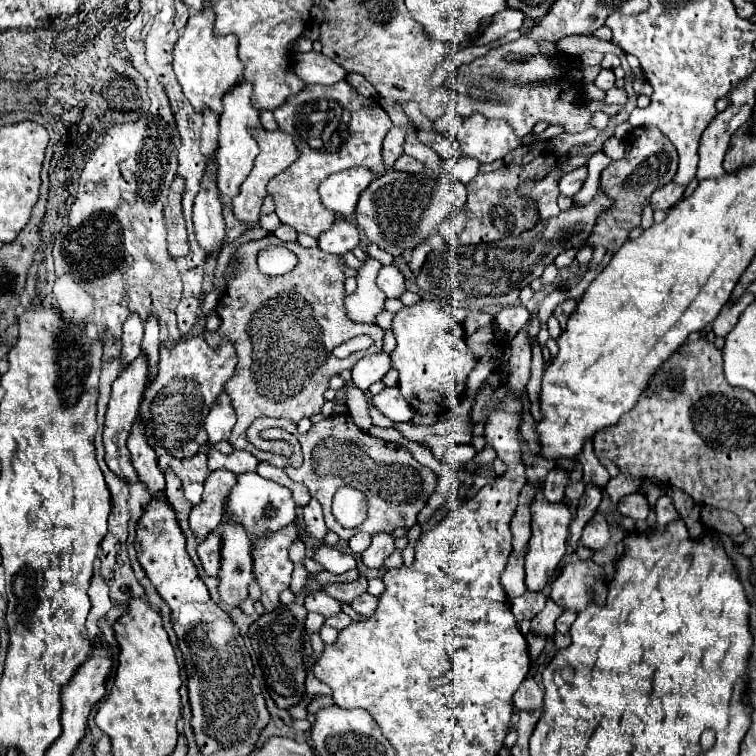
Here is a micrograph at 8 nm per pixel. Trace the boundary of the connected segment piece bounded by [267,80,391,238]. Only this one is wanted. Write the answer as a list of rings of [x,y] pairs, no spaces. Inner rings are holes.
[[[347,80],[331,86],[309,84],[297,96],[291,96],[285,104],[275,108],[275,120],[279,130],[289,130],[293,142],[299,148],[299,158],[285,172],[277,174],[267,184],[267,192],[275,200],[275,214],[279,220],[297,232],[317,238],[329,230],[335,222],[321,200],[317,186],[331,174],[345,168],[369,168],[375,178],[385,176],[389,168],[383,164],[381,142],[391,128],[387,112],[373,100],[361,96]]]

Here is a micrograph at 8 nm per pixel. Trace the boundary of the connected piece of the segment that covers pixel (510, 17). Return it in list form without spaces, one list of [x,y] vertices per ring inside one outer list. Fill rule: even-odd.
[[[505,8],[505,10],[499,12],[497,16],[493,16],[493,22],[489,24],[489,28],[487,28],[481,36],[485,36],[485,42],[487,42],[487,44],[497,42],[497,40],[503,38],[507,32],[521,28],[523,18],[525,18],[525,16],[521,16],[521,12],[517,12],[517,10],[513,10],[513,8]]]

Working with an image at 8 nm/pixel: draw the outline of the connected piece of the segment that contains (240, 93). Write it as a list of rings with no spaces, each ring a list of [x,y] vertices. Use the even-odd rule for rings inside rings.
[[[241,80],[241,84],[237,84],[237,88],[233,88],[231,92],[225,94],[225,98],[223,98],[223,114],[219,116],[219,148],[217,148],[219,172],[217,172],[217,186],[219,186],[221,196],[229,196],[229,198],[233,198],[239,192],[241,182],[251,172],[253,160],[259,154],[259,144],[257,144],[255,136],[251,134],[251,130],[259,130],[261,128],[261,120],[259,120],[259,114],[253,108],[251,90],[253,90],[253,84],[249,84],[249,80]]]

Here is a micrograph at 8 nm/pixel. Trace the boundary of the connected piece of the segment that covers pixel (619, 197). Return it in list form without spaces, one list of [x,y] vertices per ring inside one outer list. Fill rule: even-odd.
[[[657,126],[633,128],[625,138],[625,158],[611,162],[601,172],[601,190],[613,198],[613,208],[597,216],[597,228],[589,234],[587,246],[603,246],[607,252],[617,252],[629,238],[629,232],[641,224],[641,212],[649,204],[649,196],[663,184],[671,182],[677,172],[677,148],[665,138]]]

